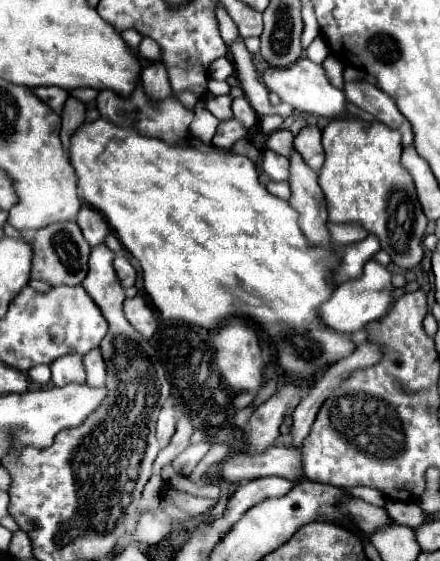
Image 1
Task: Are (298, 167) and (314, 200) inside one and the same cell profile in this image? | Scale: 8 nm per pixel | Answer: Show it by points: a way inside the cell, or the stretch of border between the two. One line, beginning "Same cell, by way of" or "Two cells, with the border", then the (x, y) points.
Same cell, by way of (312, 184)

